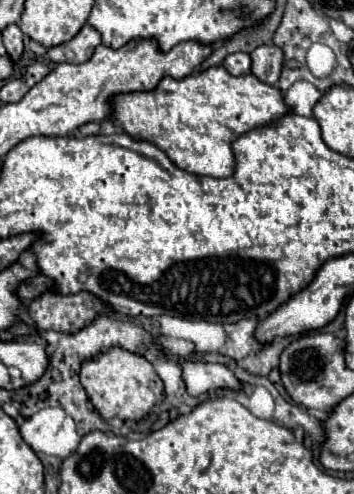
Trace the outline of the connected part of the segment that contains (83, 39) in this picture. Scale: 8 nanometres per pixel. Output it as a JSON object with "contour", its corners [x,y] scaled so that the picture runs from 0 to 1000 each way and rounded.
{"contour":[[[237,49],[232,61],[186,89],[136,97],[136,117],[147,126],[203,126],[203,130],[232,130],[254,121],[266,97],[282,89],[282,65],[260,57],[254,49]]]}

